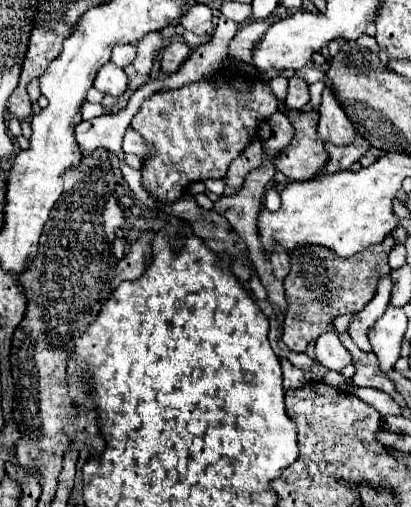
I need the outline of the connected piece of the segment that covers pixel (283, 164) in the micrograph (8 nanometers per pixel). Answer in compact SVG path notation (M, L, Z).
M289 108L287 118L295 128L295 136L291 144L273 158L273 166L289 180L311 180L327 162L327 152L317 136L319 114L315 110L305 114Z

